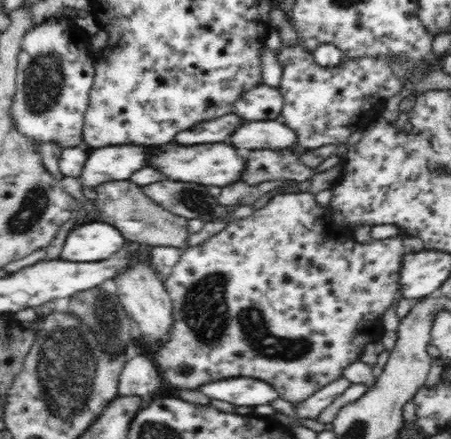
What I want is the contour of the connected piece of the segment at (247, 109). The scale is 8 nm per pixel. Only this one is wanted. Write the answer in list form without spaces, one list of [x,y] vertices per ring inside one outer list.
[[[266,84],[245,91],[233,105],[233,113],[247,121],[275,121],[281,117],[283,98],[278,88]]]

